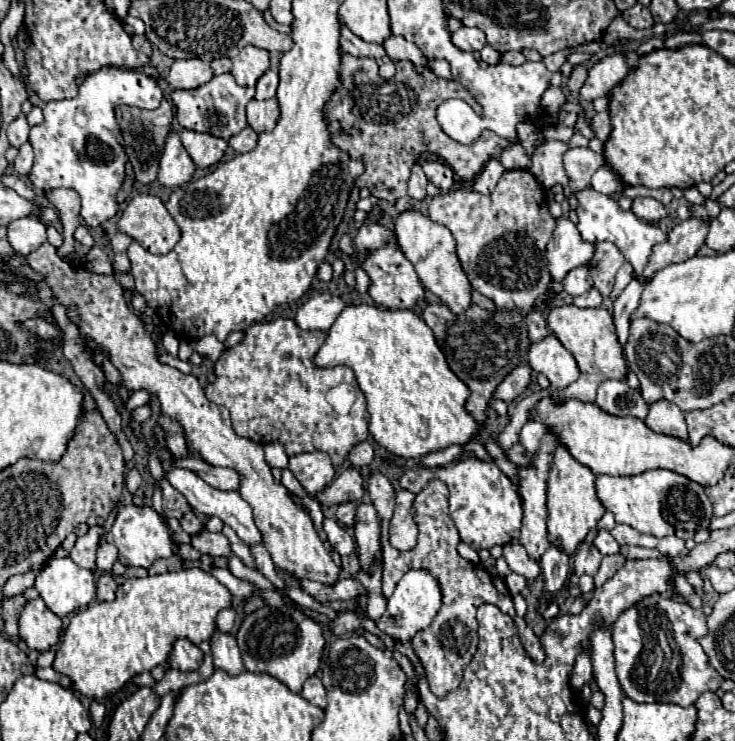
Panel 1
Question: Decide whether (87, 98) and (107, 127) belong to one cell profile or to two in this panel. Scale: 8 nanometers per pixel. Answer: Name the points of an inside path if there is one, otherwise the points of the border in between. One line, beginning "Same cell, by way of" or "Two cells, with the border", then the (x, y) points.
Same cell, by way of (97, 112)

